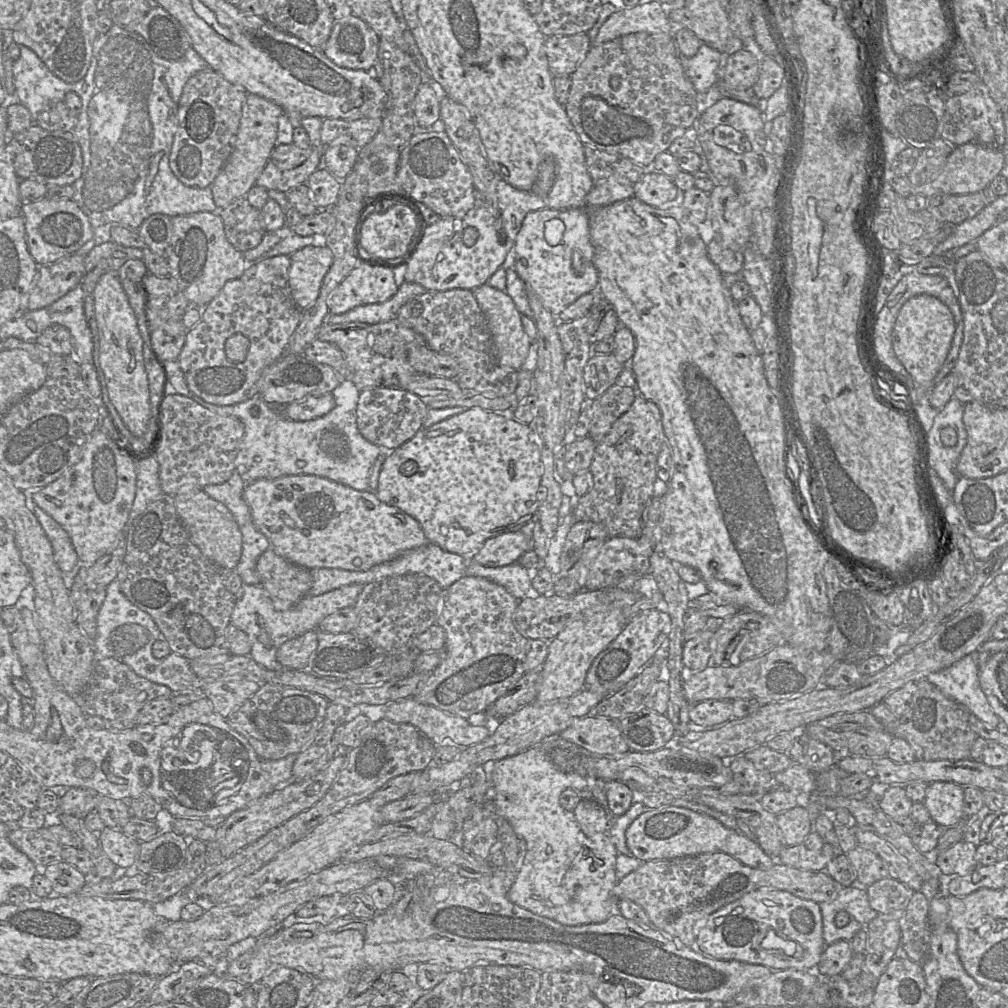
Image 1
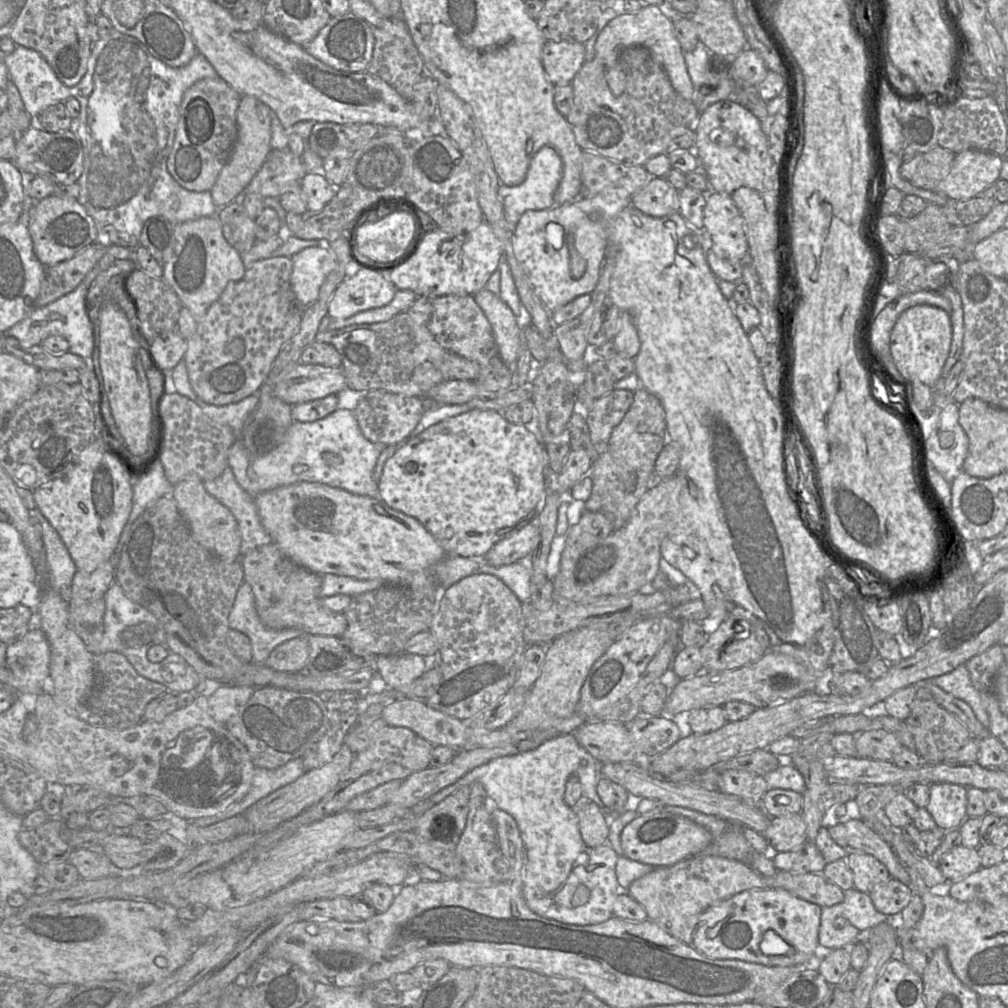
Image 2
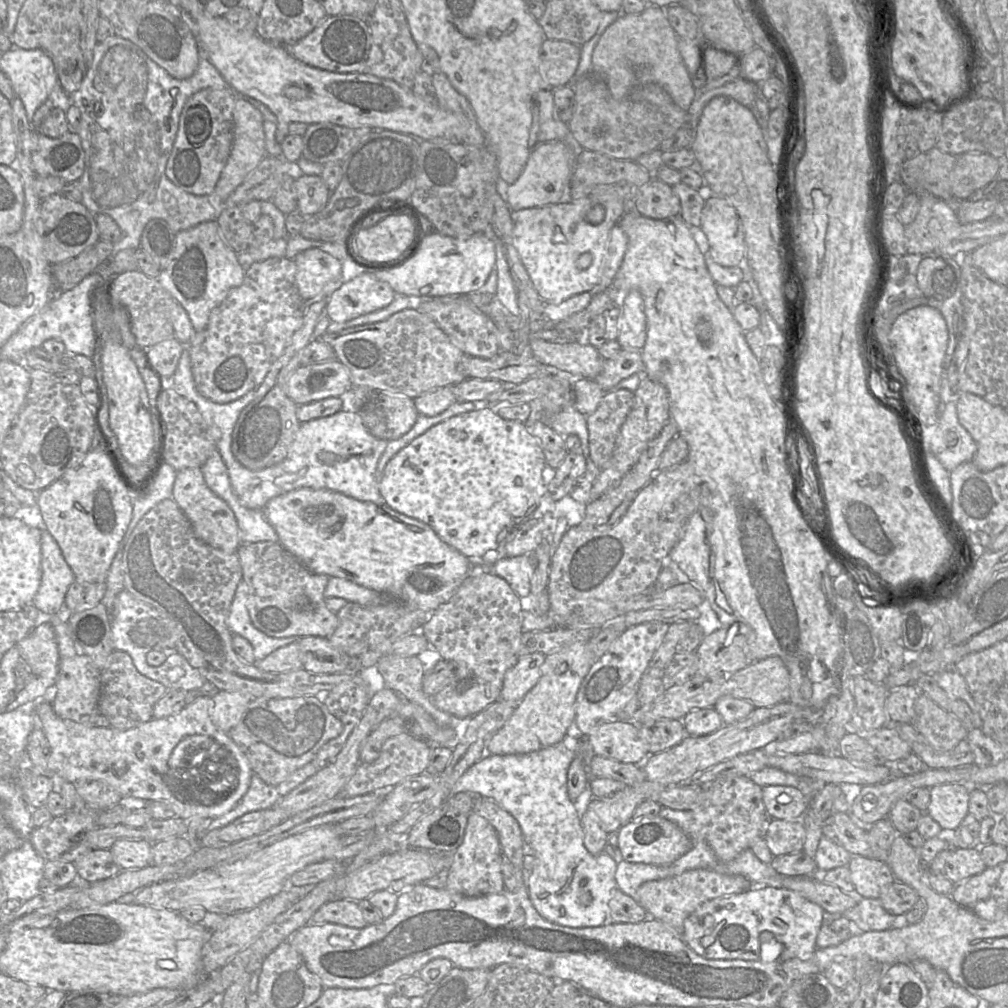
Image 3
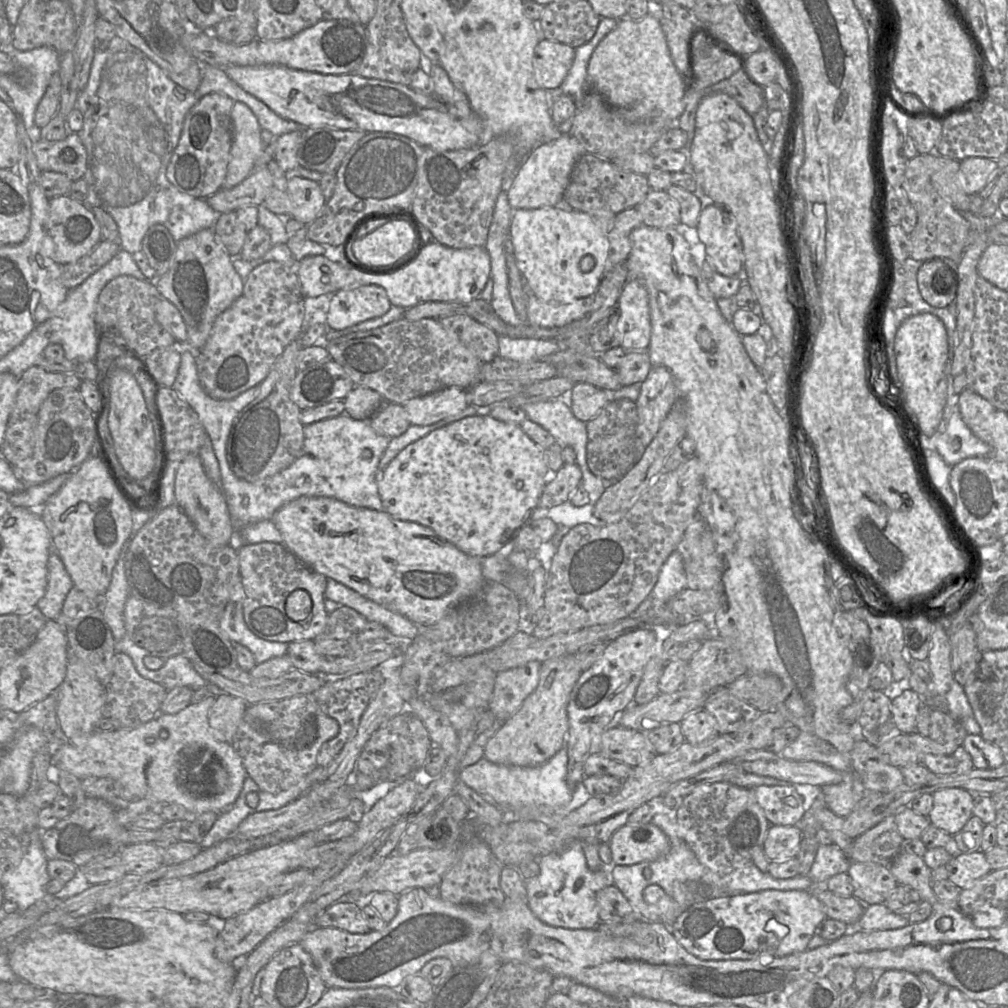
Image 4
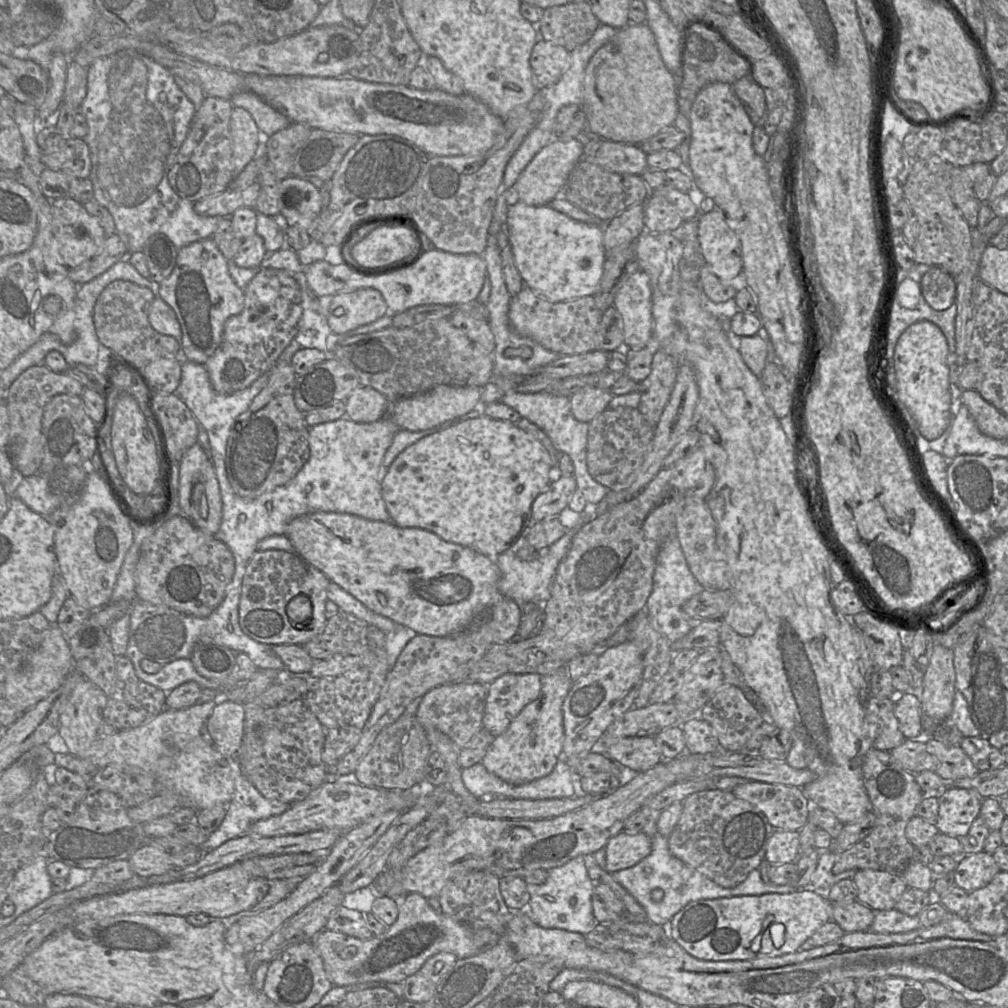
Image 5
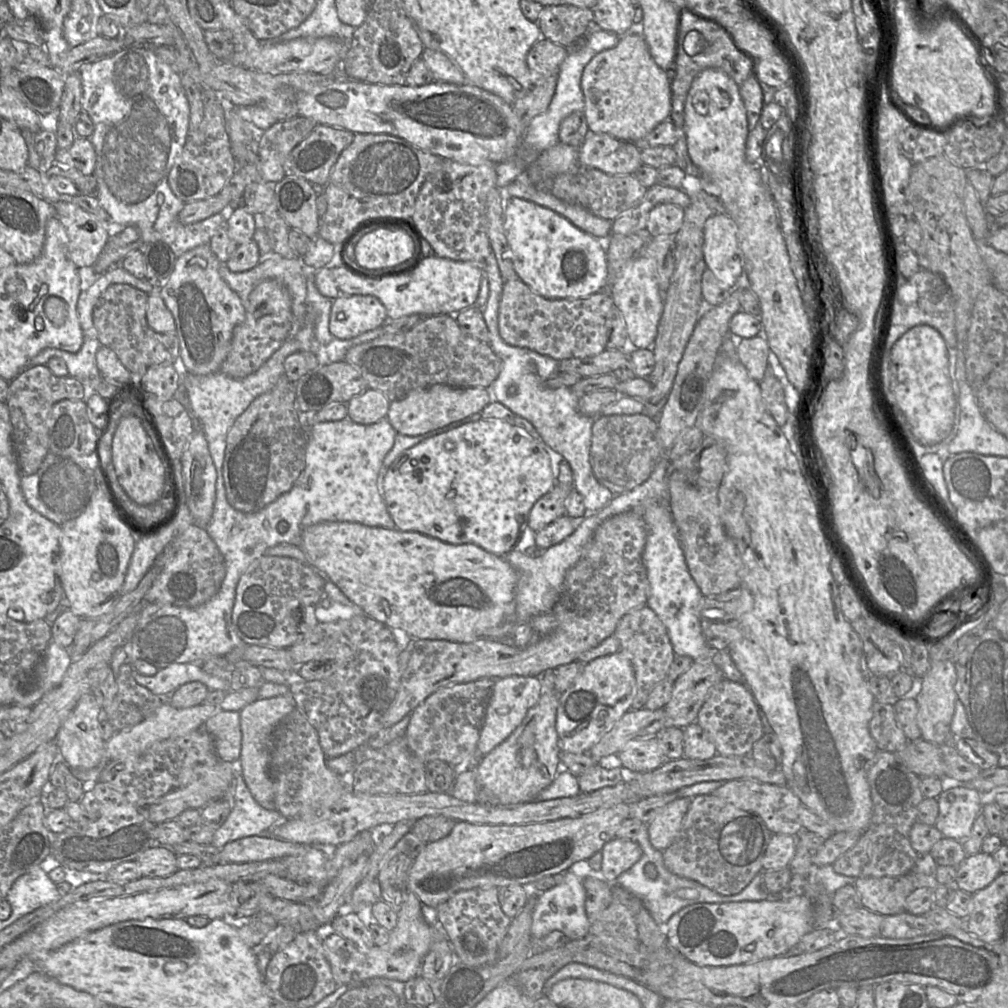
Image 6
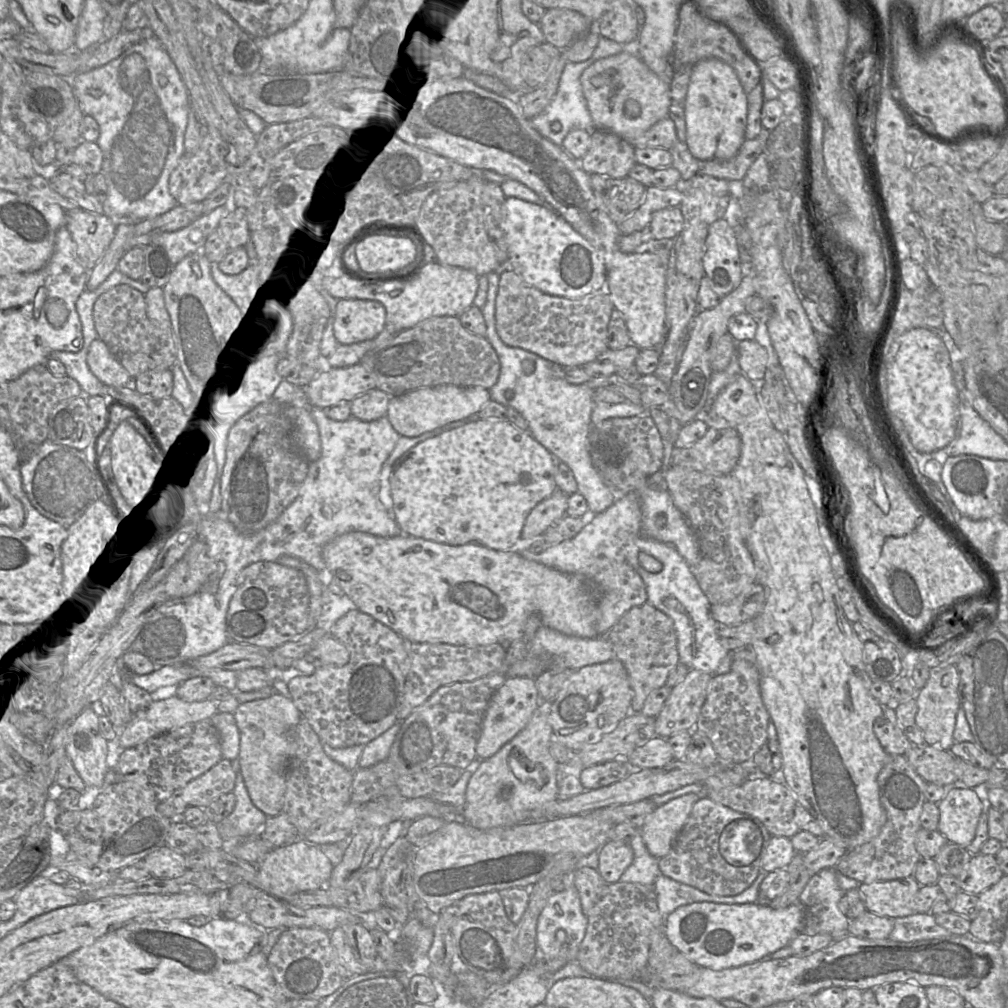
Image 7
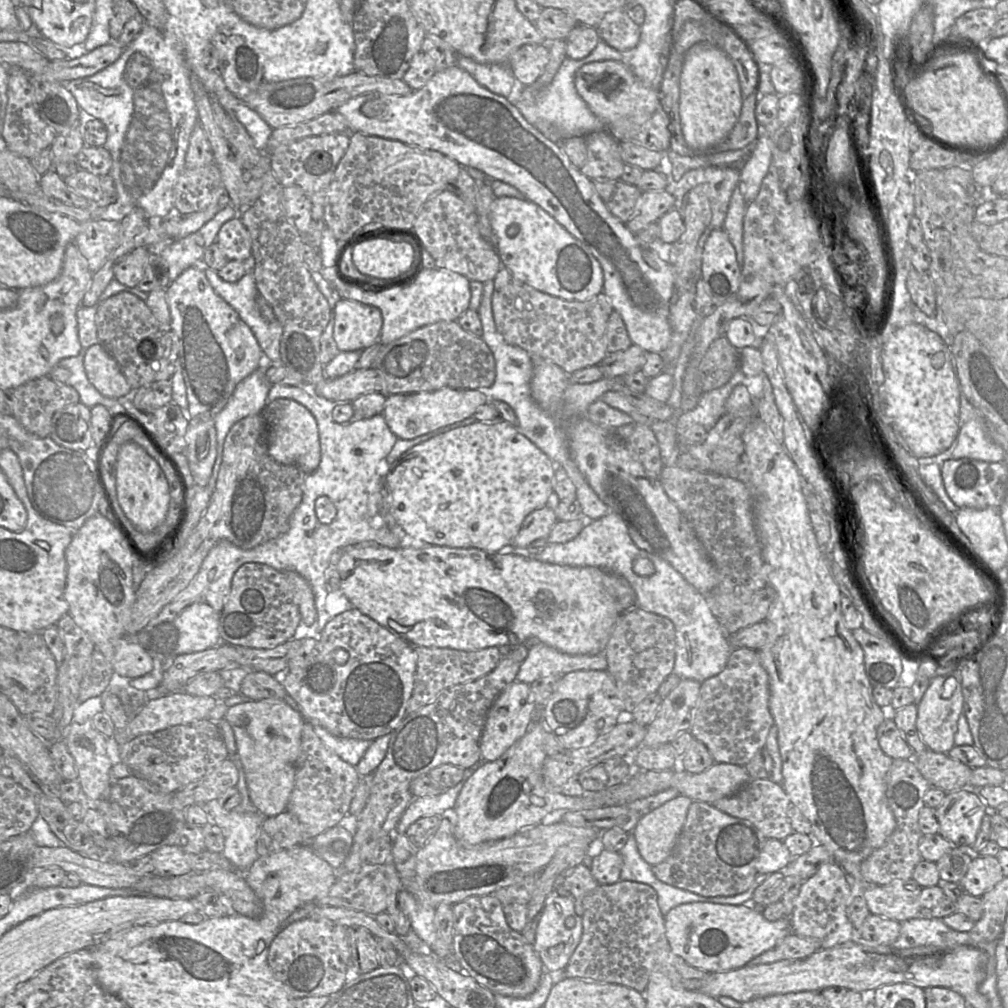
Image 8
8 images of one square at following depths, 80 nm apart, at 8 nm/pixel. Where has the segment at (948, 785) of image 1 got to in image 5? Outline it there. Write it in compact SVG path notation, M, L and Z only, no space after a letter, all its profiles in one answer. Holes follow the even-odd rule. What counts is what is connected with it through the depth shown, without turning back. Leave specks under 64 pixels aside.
M946 787L938 797L936 828L951 837L967 835L973 821L980 816L982 799L971 789Z

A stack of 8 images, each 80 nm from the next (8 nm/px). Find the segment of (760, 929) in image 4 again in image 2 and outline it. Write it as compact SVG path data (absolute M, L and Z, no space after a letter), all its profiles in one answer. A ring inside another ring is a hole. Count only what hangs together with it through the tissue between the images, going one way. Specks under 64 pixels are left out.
M783 888L750 889L735 894L704 910L698 917L693 932L691 945L704 956L711 959L738 959L765 966L800 966L812 960L819 953L818 933L821 919L821 907L797 897ZM773 930L789 945L790 950L784 955L765 955L759 948L763 934Z

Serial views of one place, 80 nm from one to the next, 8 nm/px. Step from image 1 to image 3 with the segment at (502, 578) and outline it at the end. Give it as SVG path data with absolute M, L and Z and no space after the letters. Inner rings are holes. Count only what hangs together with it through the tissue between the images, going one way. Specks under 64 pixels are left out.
M528 555L504 557L491 566L491 572L505 579L523 602L528 601L532 566Z

